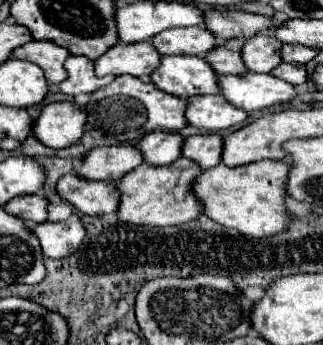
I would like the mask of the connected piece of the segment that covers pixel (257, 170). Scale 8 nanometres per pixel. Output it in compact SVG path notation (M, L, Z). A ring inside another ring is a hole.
M255 161L241 167L227 167L219 163L203 171L203 175L193 183L193 191L203 201L203 213L217 221L219 225L237 229L247 237L271 237L283 233L291 223L287 209L287 177L291 165L285 161Z

